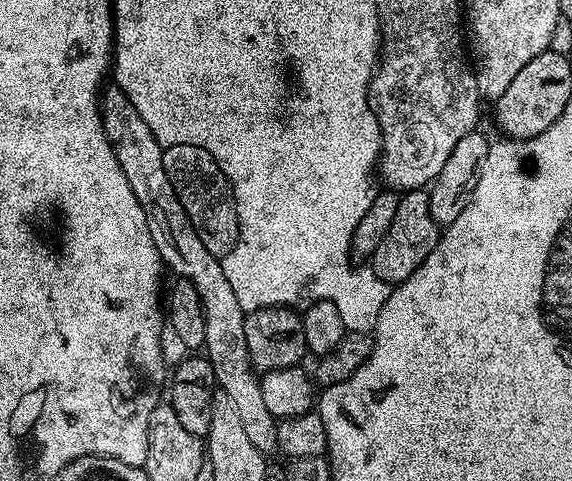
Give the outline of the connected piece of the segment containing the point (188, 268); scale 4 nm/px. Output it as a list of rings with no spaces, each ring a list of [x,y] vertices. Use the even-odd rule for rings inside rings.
[[[108,87],[99,97],[106,138],[118,158],[118,166],[122,166],[122,174],[126,174],[126,182],[130,182],[130,190],[134,190],[134,198],[138,198],[146,214],[146,226],[150,226],[150,238],[154,238],[154,246],[158,246],[163,267],[167,271],[169,268],[173,277],[190,282],[194,290],[198,290],[198,298],[202,298],[202,310],[206,314],[204,348],[210,366],[214,366],[219,391],[234,402],[234,410],[238,410],[242,426],[258,451],[275,453],[278,420],[266,410],[266,401],[262,399],[260,376],[250,362],[250,350],[246,350],[246,313],[238,306],[238,297],[230,287],[226,270],[220,265],[221,257],[206,250],[202,238],[198,238],[198,230],[194,230],[190,218],[186,218],[186,210],[182,210],[182,202],[178,202],[178,194],[174,194],[174,186],[166,174],[164,148],[154,134],[150,134],[150,126],[142,122],[142,114],[134,110],[134,102],[126,98],[122,89]]]

